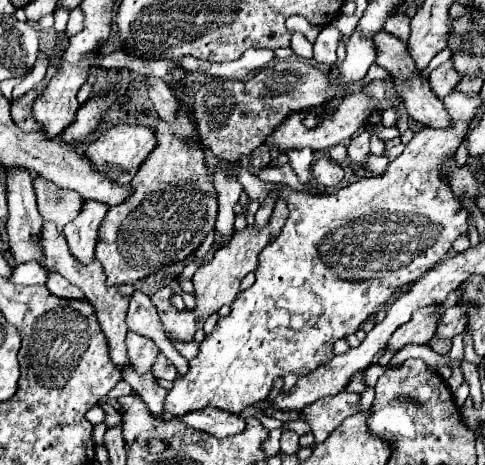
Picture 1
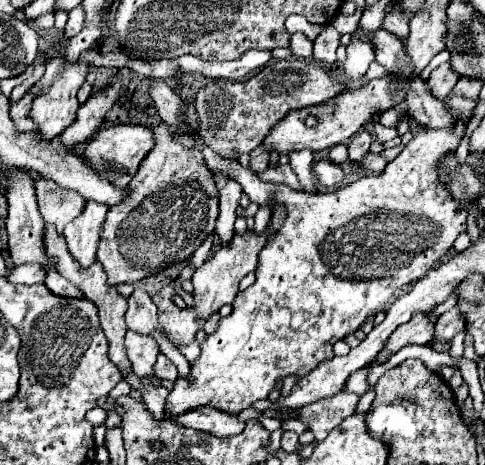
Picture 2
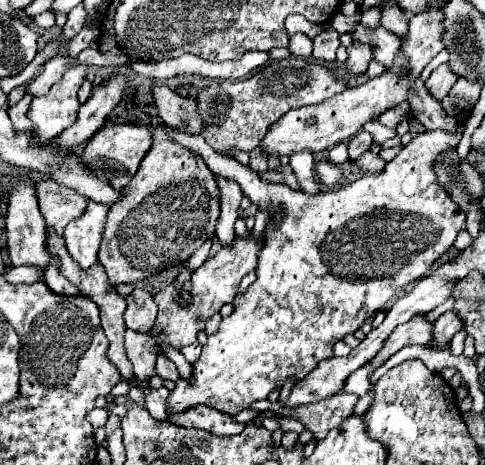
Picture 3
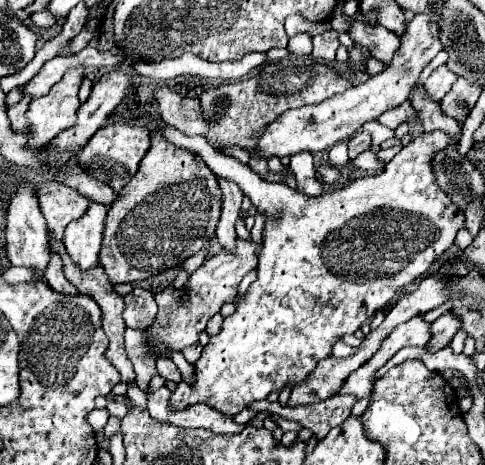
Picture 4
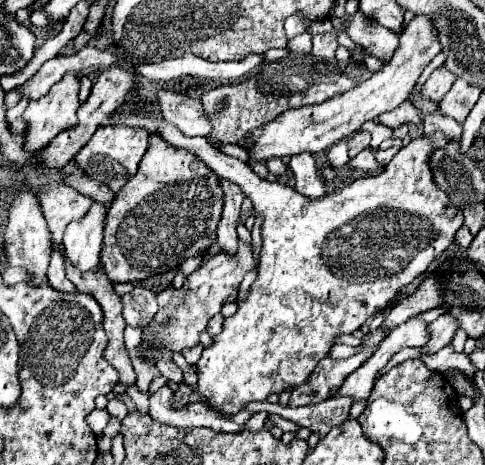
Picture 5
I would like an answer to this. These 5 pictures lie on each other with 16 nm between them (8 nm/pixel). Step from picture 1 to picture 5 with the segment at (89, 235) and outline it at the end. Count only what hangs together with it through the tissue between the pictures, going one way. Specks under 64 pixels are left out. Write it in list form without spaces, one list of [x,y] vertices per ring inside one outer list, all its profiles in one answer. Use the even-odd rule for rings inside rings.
[[[92,204],[80,222],[70,222],[62,240],[64,254],[70,264],[82,272],[100,264],[102,230],[104,230],[104,204]]]

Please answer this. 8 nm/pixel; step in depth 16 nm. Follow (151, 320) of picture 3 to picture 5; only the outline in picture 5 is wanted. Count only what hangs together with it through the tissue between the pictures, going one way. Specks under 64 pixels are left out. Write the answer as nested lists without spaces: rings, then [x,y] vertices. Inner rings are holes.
[[[134,286],[132,292],[124,294],[122,304],[122,314],[130,326],[146,326],[158,310],[156,294],[144,286]]]

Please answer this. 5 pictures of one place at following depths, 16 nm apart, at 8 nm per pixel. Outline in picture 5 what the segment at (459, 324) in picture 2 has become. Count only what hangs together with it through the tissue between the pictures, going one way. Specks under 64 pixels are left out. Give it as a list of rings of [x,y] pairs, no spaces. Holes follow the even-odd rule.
[[[442,314],[432,324],[428,324],[428,344],[422,346],[422,352],[424,354],[438,352],[440,348],[452,342],[452,336],[456,334],[456,330],[458,330],[456,322],[448,314]]]

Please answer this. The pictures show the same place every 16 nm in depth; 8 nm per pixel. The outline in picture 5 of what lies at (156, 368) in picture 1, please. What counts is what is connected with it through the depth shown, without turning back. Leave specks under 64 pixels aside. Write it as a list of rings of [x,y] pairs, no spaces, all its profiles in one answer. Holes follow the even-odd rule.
[[[160,360],[158,364],[158,370],[160,370],[160,374],[164,376],[164,378],[168,378],[168,380],[172,380],[172,382],[182,382],[184,380],[184,372],[174,364],[174,362],[164,362],[164,360]]]

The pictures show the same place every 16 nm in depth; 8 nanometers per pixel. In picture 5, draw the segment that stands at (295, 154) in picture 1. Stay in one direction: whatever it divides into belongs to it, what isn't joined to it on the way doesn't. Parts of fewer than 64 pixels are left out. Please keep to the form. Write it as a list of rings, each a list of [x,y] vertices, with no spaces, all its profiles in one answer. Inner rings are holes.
[[[308,152],[292,156],[288,164],[296,180],[295,189],[302,195],[316,199],[326,194],[326,186],[313,156]]]

